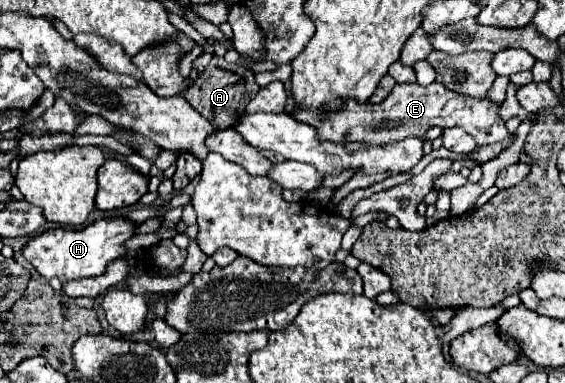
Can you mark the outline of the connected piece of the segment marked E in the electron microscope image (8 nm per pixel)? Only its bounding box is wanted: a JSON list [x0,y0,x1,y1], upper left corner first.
[293,83,509,145]

